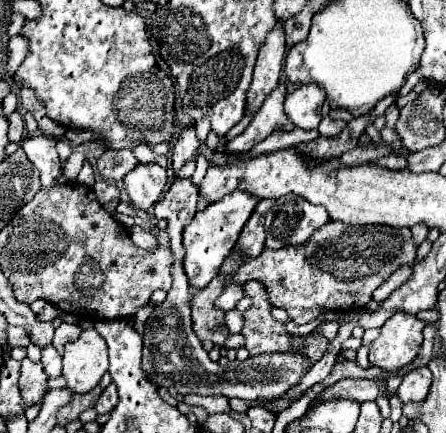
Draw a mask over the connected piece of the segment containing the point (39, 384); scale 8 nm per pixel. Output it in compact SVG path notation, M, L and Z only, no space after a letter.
M22 359L20 367L20 393L22 405L28 409L32 405L40 405L48 391L48 377L42 369L42 363L34 363L30 359Z

